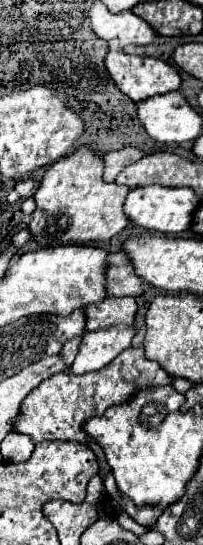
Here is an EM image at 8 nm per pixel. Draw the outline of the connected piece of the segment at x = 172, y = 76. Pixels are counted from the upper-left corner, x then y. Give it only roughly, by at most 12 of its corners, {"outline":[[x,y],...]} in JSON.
{"outline":[[119,50],[105,66],[133,102],[181,88],[177,68]]}

